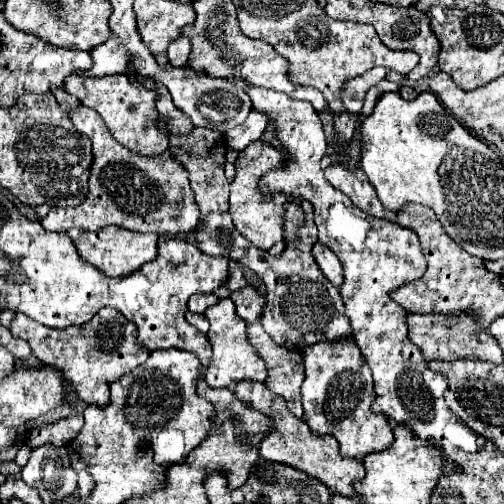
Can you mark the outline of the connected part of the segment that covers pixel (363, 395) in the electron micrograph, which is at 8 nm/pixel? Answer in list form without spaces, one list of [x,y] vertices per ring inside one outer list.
[[[352,340],[318,342],[304,350],[306,380],[302,384],[304,420],[316,436],[334,436],[344,458],[358,458],[382,452],[392,446],[394,434],[390,422],[382,414],[372,412],[374,388],[372,372]]]

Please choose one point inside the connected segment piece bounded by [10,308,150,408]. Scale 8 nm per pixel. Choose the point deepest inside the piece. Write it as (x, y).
(91, 356)

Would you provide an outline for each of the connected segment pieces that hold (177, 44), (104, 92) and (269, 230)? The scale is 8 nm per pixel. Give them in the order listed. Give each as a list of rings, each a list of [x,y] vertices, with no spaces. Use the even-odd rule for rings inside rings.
[[[186,36],[174,40],[168,48],[168,58],[172,66],[186,66],[188,54],[190,54],[190,40]]]
[[[72,74],[64,80],[64,88],[68,94],[76,96],[84,106],[96,110],[102,120],[108,124],[110,134],[122,144],[128,146],[128,150],[144,156],[162,154],[168,148],[168,138],[164,132],[158,130],[158,126],[152,122],[154,108],[156,108],[156,94],[152,90],[146,90],[142,82],[130,84],[126,74],[120,76],[78,76]]]
[[[256,140],[244,148],[236,158],[236,176],[230,182],[230,216],[234,220],[236,230],[250,240],[254,246],[262,250],[270,250],[276,242],[280,242],[282,236],[282,206],[288,200],[282,192],[276,196],[260,196],[260,176],[264,172],[270,172],[272,168],[280,168],[284,164],[284,152],[280,148],[270,146],[264,140]]]

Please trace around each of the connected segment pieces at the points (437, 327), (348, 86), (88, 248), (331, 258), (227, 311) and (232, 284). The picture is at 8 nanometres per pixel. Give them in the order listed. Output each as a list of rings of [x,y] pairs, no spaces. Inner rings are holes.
[[[408,316],[408,338],[412,344],[416,344],[426,360],[486,360],[494,364],[502,364],[502,350],[498,342],[488,336],[486,330],[476,328],[468,316],[454,316],[450,320],[448,316]]]
[[[372,68],[370,72],[364,72],[364,76],[356,76],[348,82],[344,82],[344,88],[340,90],[340,100],[348,112],[360,112],[364,94],[370,86],[380,82],[386,76],[386,68]]]
[[[108,226],[108,228],[102,228],[100,232],[82,232],[78,228],[72,228],[68,230],[68,236],[72,238],[80,258],[92,264],[94,268],[98,268],[104,276],[122,278],[138,270],[142,264],[152,262],[158,256],[158,236],[156,234],[140,234],[140,232],[128,232],[116,226]]]
[[[320,242],[314,246],[312,252],[314,252],[314,258],[316,258],[320,270],[324,272],[324,276],[326,276],[336,288],[340,288],[340,284],[342,284],[342,280],[344,280],[344,274],[342,274],[342,264],[340,264],[338,256],[336,256],[330,248],[326,248],[324,244],[320,244]]]
[[[230,298],[220,300],[204,316],[210,322],[210,332],[208,332],[208,342],[212,346],[212,360],[204,372],[204,380],[212,388],[232,388],[240,380],[256,380],[264,382],[266,380],[266,366],[254,352],[254,348],[248,342],[246,336],[246,322],[236,314],[234,302]]]
[[[230,262],[226,286],[228,286],[228,288],[244,288],[246,284],[248,284],[248,280],[246,280],[246,276],[244,276],[242,266],[240,266],[238,262]]]

